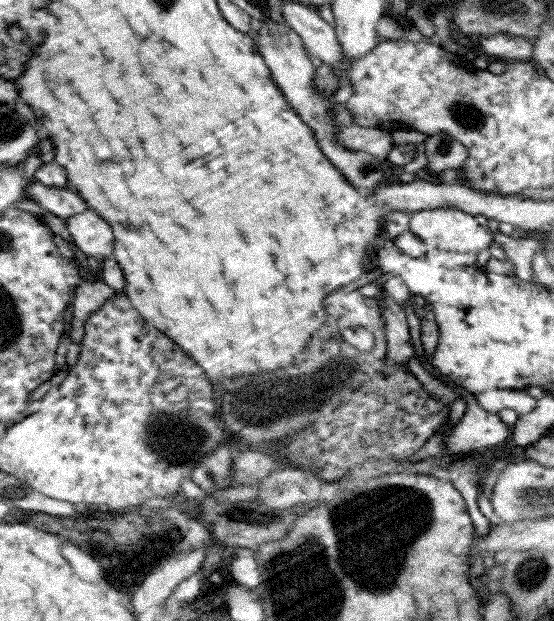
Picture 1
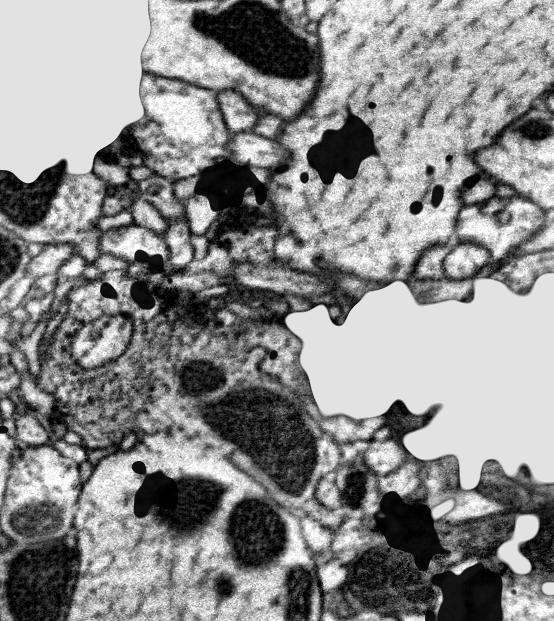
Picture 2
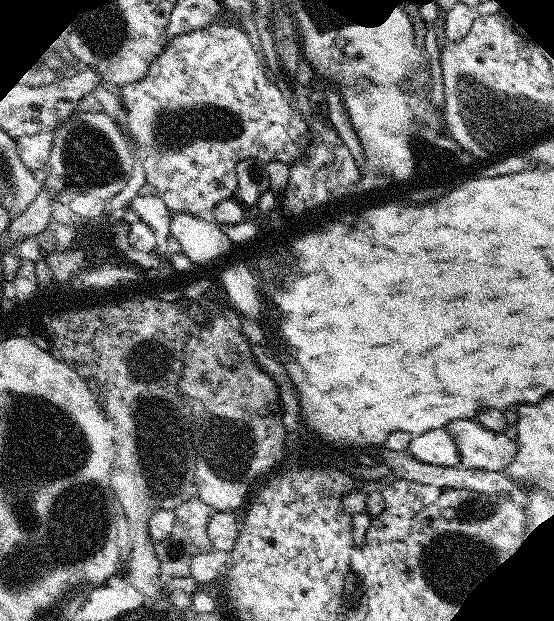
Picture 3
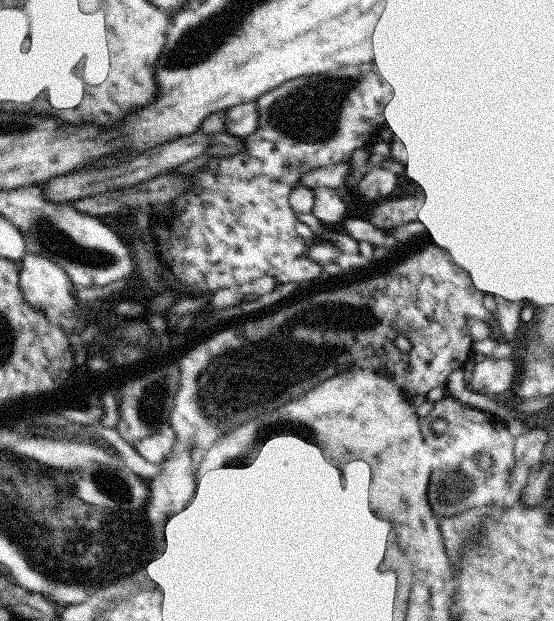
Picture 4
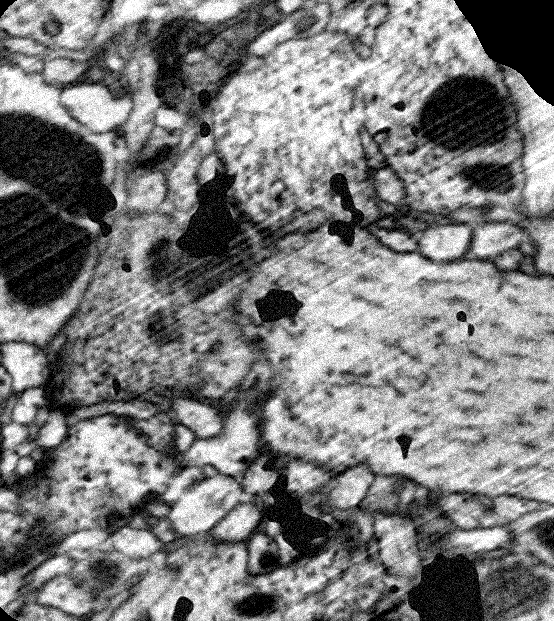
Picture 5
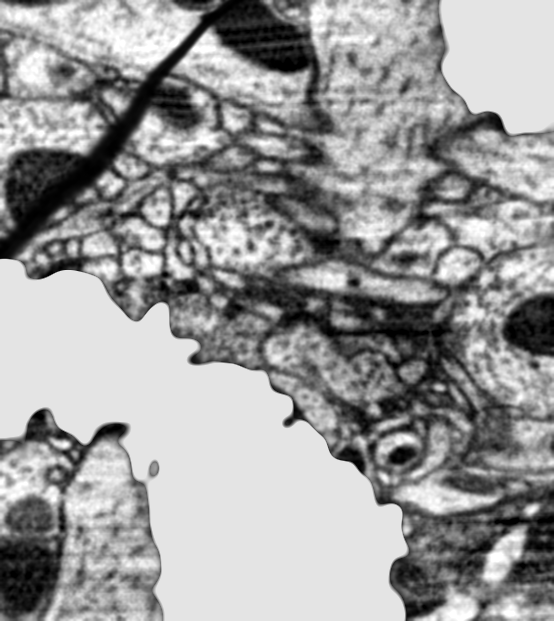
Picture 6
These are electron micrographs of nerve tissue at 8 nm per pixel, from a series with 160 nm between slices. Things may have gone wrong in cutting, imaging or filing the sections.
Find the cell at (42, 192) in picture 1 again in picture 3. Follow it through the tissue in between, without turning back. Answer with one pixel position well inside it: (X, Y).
(481, 449)

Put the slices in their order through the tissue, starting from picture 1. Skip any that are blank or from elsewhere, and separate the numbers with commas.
1, 5, 3, 2, 6, 4

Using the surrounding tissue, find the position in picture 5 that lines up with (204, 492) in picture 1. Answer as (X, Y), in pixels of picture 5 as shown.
(183, 154)

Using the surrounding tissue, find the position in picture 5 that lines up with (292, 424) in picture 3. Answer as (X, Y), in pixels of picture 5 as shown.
(298, 266)

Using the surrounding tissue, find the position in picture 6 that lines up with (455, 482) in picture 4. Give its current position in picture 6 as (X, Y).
(37, 521)

